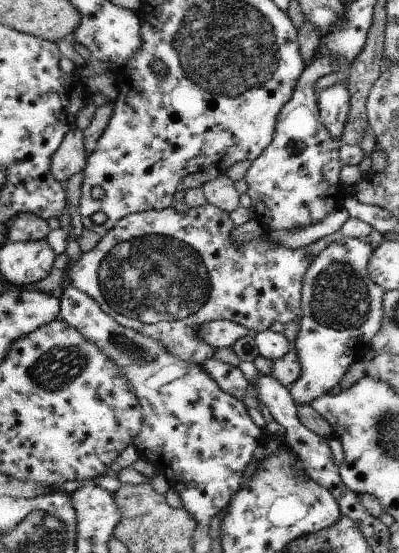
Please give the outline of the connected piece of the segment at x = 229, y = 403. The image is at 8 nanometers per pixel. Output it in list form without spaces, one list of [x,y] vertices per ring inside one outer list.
[[[69,283],[65,286],[60,301],[60,318],[76,327],[90,342],[96,342],[122,368],[131,387],[137,392],[145,415],[145,424],[138,434],[138,442],[135,442],[139,458],[153,464],[157,472],[167,478],[169,486],[180,496],[179,505],[193,515],[197,524],[210,524],[212,518],[229,506],[229,502],[241,488],[246,465],[253,460],[256,450],[260,448],[258,440],[262,436],[262,430],[258,430],[258,426],[252,422],[242,399],[234,398],[232,394],[222,390],[204,366],[184,362],[165,350],[165,346],[158,340],[120,325],[89,294],[78,290],[74,285]]]

